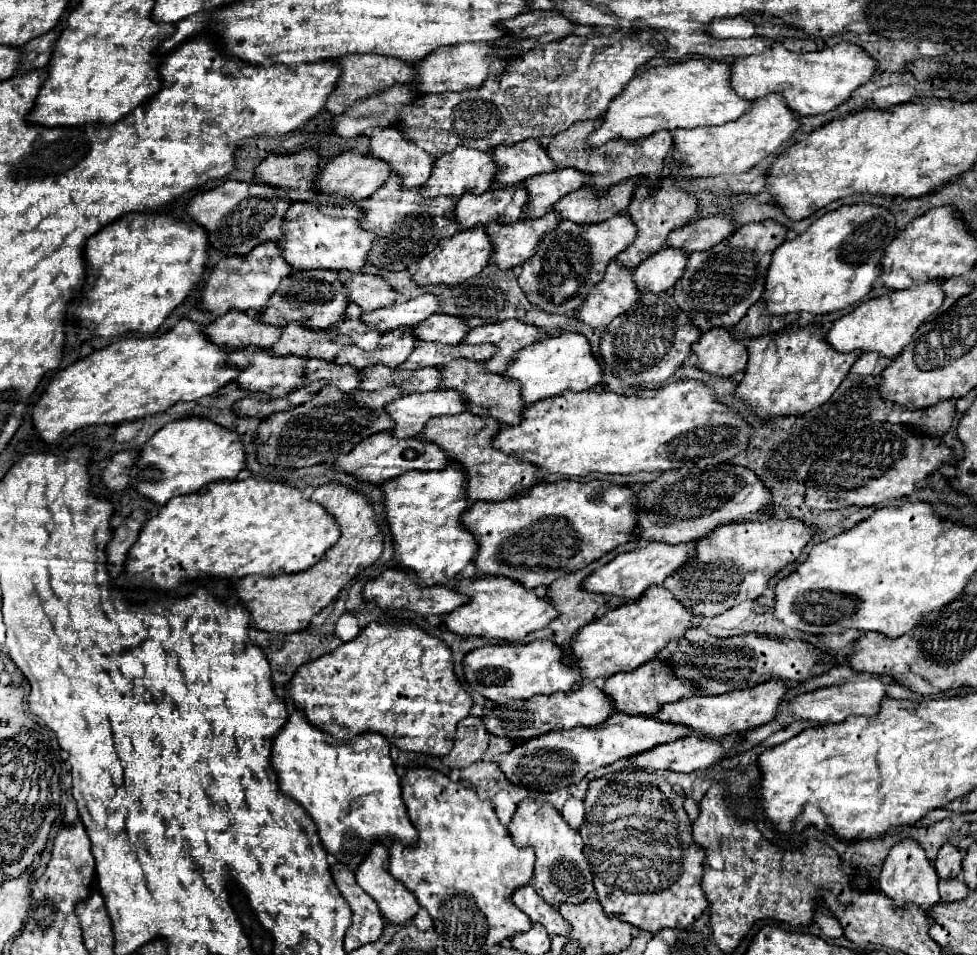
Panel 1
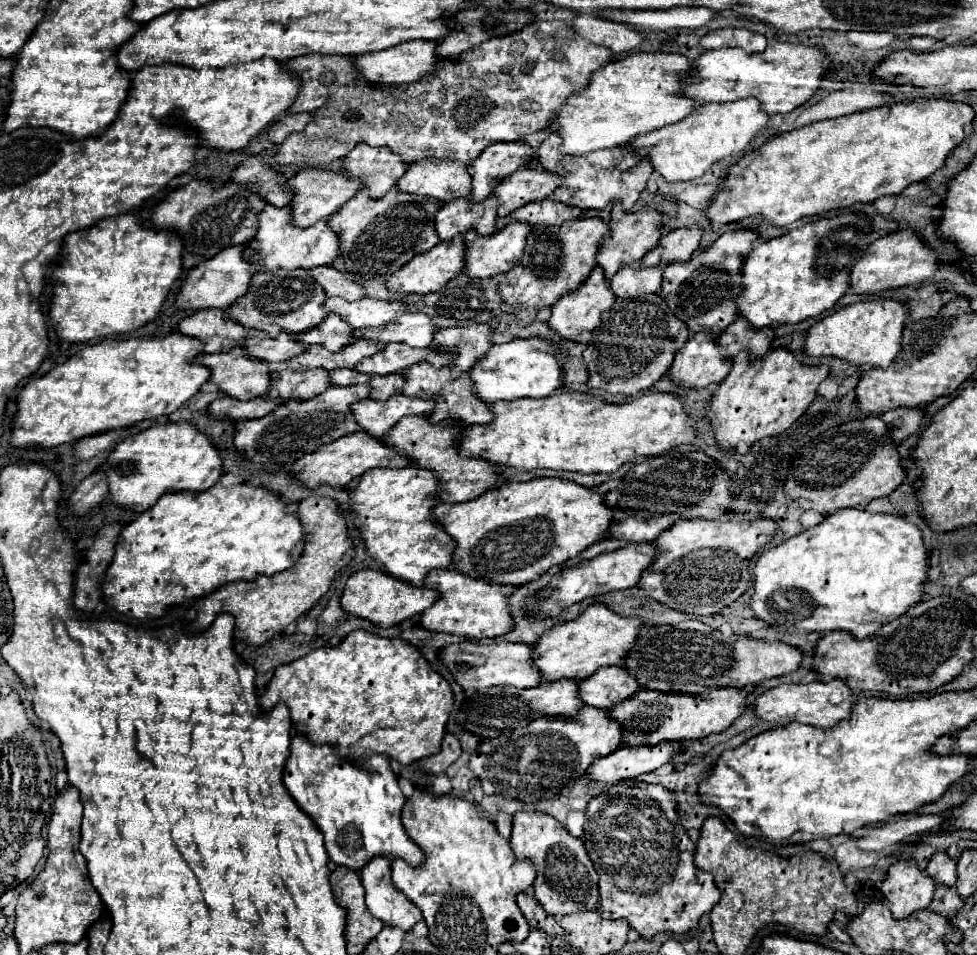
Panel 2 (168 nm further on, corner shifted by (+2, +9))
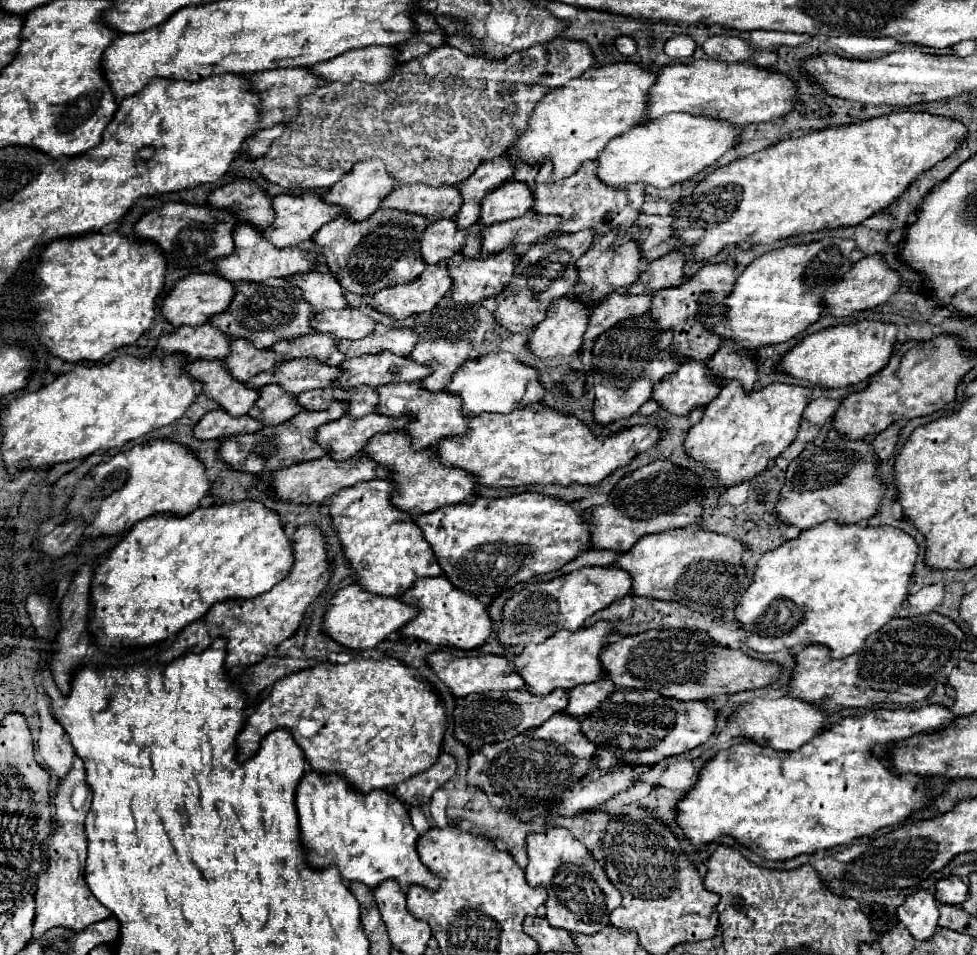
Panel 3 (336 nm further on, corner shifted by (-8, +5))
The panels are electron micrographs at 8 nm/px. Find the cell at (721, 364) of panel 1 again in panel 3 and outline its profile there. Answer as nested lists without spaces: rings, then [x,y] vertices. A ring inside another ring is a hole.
[[[684,360],[682,364],[678,364],[678,370],[666,378],[662,378],[652,392],[652,400],[656,400],[660,404],[660,408],[668,410],[670,414],[676,416],[688,416],[694,408],[702,408],[706,404],[710,404],[720,392],[720,380],[716,380],[710,370],[706,368],[704,362],[696,362],[696,360]]]

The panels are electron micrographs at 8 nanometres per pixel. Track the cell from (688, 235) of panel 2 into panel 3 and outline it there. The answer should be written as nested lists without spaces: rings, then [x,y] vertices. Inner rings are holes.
[[[670,252],[664,258],[658,258],[648,264],[646,274],[650,274],[644,292],[656,292],[662,288],[674,288],[684,282],[684,258],[680,252]]]

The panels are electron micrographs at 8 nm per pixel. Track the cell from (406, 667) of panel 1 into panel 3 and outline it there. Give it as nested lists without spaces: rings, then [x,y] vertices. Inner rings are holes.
[[[352,658],[342,666],[318,664],[278,680],[268,698],[254,710],[254,714],[248,716],[242,732],[238,734],[238,762],[250,760],[250,756],[254,756],[254,752],[260,748],[262,738],[278,728],[290,730],[294,742],[302,748],[314,772],[340,774],[350,788],[368,794],[372,790],[392,790],[408,776],[430,768],[438,760],[446,728],[446,714],[436,692],[428,684],[416,680],[414,672],[400,660],[386,658],[376,662]]]

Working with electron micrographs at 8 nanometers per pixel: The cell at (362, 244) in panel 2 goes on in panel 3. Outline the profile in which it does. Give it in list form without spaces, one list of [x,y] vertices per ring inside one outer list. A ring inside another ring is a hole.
[[[376,210],[368,220],[352,222],[346,216],[324,224],[314,234],[314,244],[322,248],[322,262],[330,268],[344,292],[370,296],[382,288],[416,280],[426,268],[418,256],[420,238],[428,220],[400,210]]]

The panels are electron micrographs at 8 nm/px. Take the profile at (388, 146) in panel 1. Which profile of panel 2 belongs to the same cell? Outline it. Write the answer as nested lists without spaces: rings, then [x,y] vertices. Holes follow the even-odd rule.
[[[362,142],[344,158],[342,168],[358,176],[370,188],[372,198],[382,198],[406,174],[408,164],[390,148],[372,148]]]

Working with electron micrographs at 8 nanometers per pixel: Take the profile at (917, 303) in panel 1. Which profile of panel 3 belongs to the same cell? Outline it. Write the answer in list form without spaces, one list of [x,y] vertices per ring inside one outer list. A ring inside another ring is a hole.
[[[854,322],[854,324],[840,324],[834,328],[820,330],[816,334],[806,336],[800,344],[796,344],[786,356],[780,358],[776,370],[806,380],[812,386],[820,388],[846,388],[858,382],[868,380],[872,374],[882,370],[892,356],[892,348],[896,342],[898,328],[894,324],[882,322]]]

